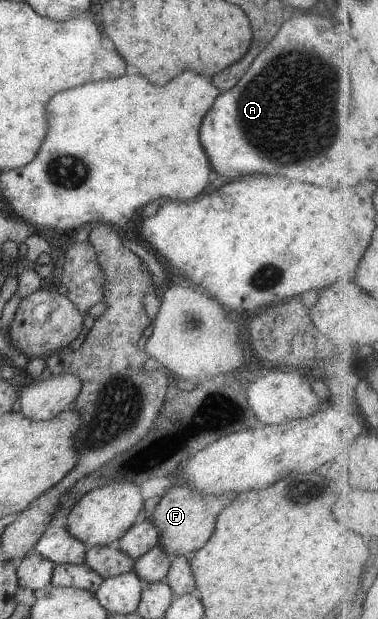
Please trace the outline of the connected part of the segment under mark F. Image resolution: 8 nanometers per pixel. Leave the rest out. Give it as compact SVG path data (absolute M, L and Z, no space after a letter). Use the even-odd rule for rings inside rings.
M172 485L160 497L152 512L151 523L158 531L158 546L171 558L189 557L210 538L218 513L235 494L201 495L185 485Z

